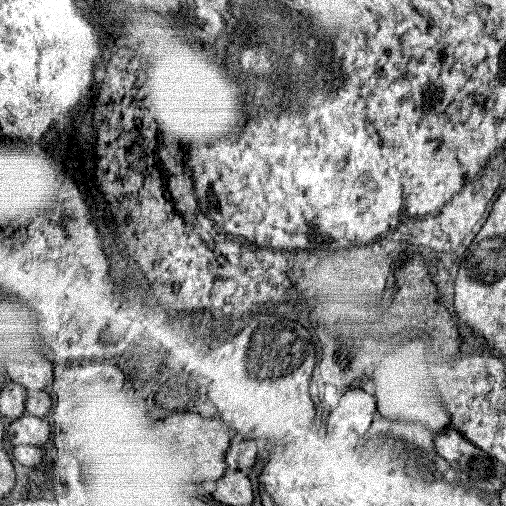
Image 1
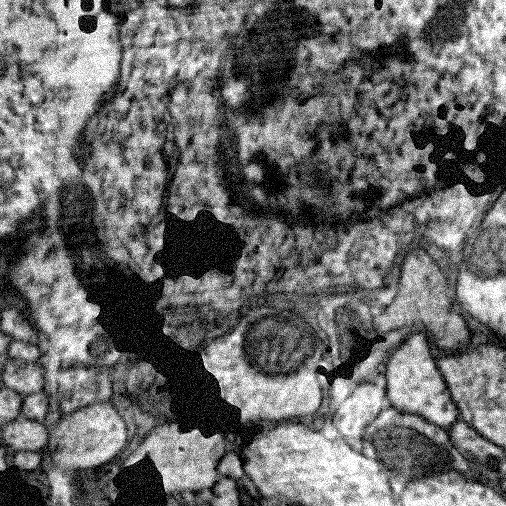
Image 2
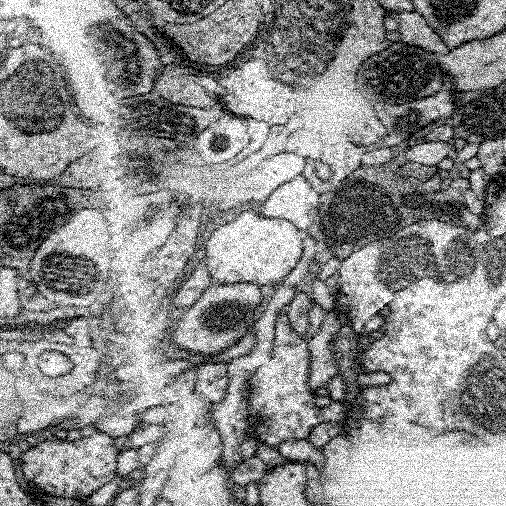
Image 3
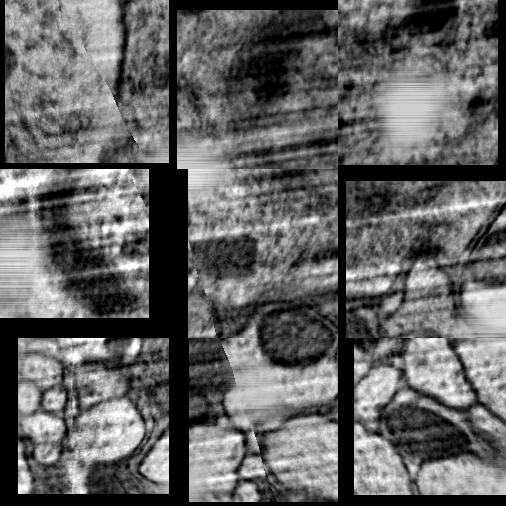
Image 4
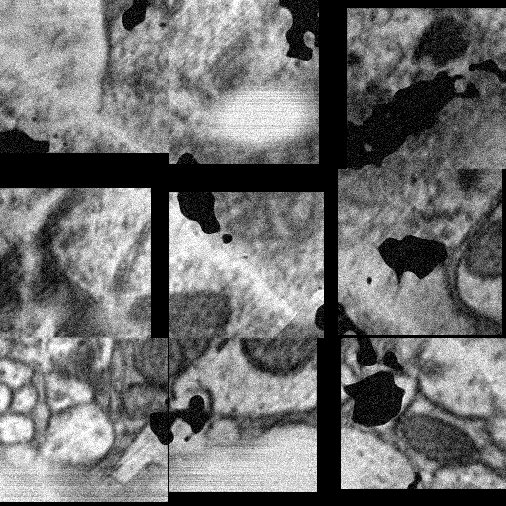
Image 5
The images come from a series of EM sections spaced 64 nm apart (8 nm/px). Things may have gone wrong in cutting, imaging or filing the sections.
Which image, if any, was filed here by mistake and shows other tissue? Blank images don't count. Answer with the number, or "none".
3

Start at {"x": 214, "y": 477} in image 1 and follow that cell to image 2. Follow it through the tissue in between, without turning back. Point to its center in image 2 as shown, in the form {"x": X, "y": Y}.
{"x": 179, "y": 456}

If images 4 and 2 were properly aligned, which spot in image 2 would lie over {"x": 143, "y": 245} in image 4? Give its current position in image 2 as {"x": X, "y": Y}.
{"x": 148, "y": 230}

